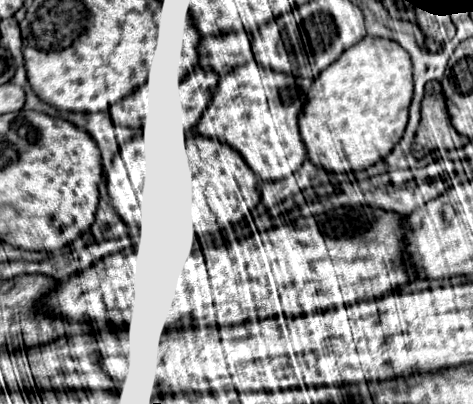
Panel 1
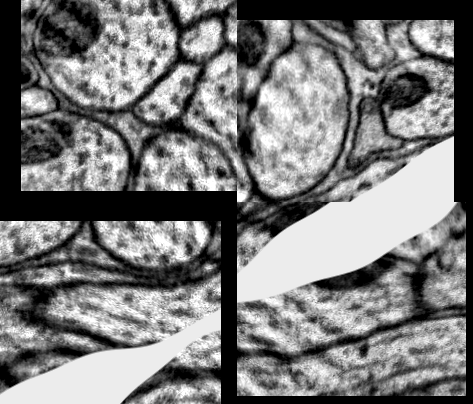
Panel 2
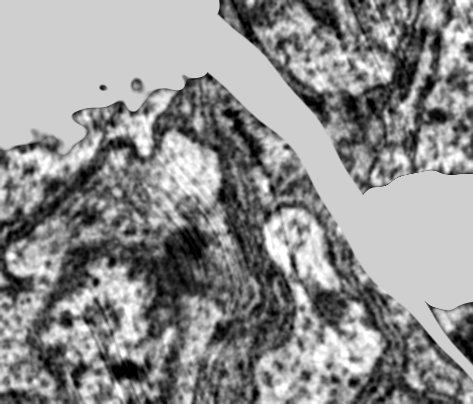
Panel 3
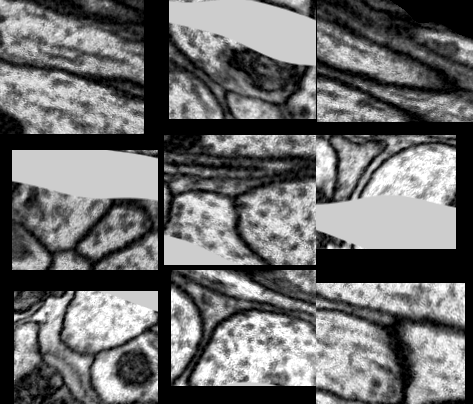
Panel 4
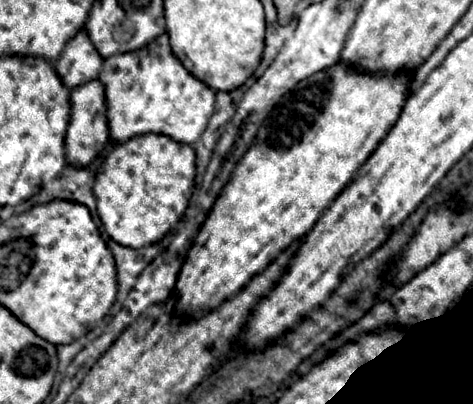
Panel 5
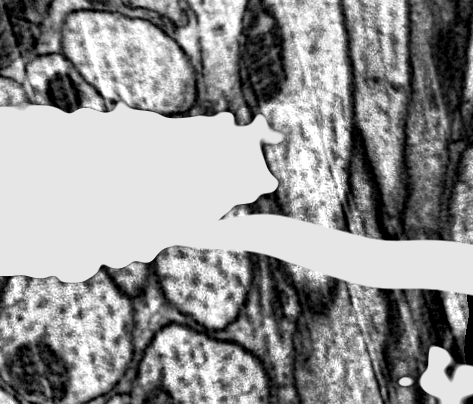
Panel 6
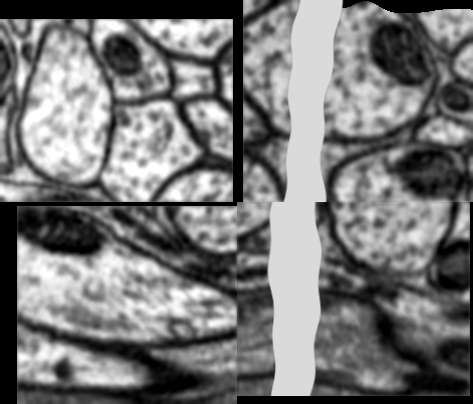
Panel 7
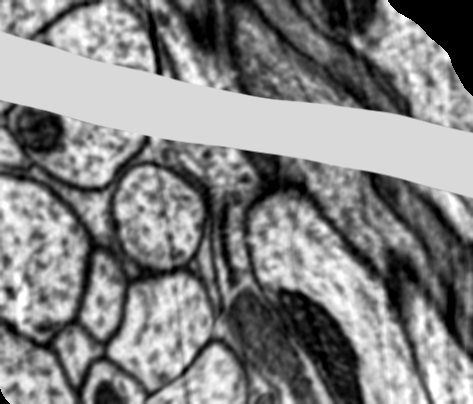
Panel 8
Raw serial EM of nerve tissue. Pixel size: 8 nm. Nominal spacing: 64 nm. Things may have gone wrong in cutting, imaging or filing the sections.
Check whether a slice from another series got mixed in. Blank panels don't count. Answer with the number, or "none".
3

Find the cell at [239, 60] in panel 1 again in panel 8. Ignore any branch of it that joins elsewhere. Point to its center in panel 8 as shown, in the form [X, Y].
[75, 348]

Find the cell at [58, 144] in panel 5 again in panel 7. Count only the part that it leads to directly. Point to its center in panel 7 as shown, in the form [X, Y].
[356, 70]

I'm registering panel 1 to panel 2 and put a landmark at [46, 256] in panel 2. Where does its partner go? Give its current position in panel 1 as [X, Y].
[80, 240]

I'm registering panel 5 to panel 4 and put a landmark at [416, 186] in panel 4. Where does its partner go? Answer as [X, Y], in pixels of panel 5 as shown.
[218, 34]

